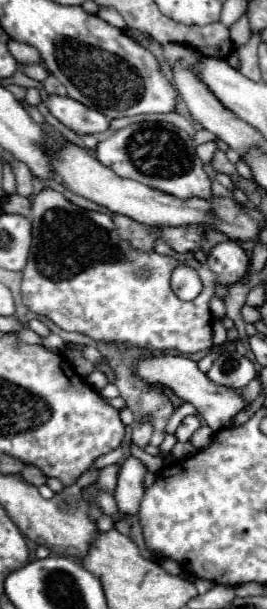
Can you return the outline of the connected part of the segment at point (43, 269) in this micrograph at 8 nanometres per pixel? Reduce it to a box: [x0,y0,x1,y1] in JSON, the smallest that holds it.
[23,188,249,354]

